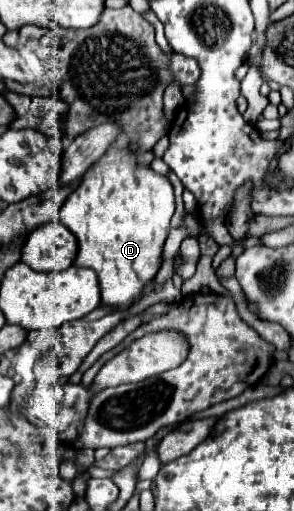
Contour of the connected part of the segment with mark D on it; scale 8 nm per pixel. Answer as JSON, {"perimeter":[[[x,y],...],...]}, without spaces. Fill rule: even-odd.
{"perimeter":[[[109,148],[109,152],[91,166],[81,182],[81,188],[61,206],[61,224],[69,228],[79,244],[75,266],[93,268],[101,282],[101,304],[127,310],[141,294],[143,288],[157,276],[163,264],[163,244],[169,234],[169,222],[175,212],[175,198],[171,182],[147,166],[137,166],[135,154],[129,156],[125,148]]]}

